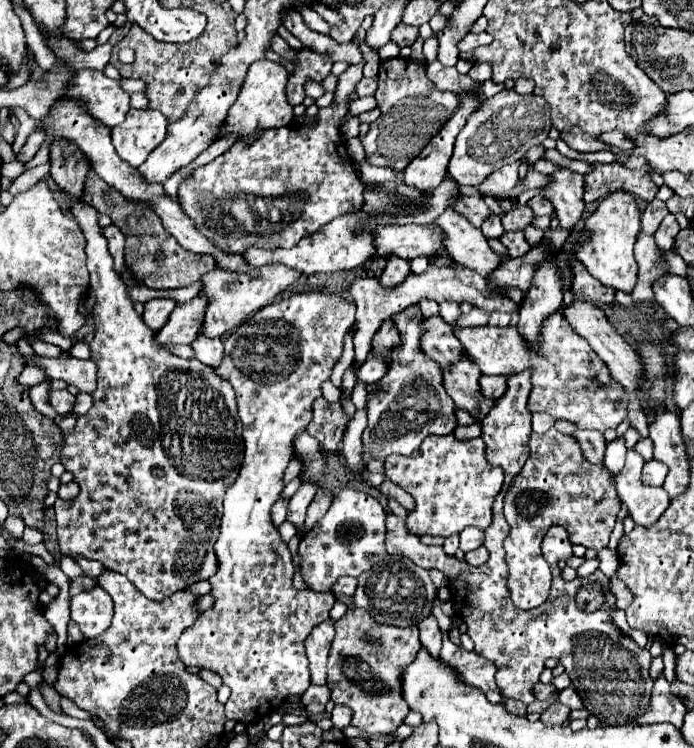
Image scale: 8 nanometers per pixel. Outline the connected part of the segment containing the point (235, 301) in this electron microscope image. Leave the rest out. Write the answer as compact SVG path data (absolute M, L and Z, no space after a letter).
M272 264L272 266L264 266L260 270L260 274L250 272L250 274L242 274L242 272L228 272L222 268L212 268L212 272L206 272L206 276L202 276L200 284L202 290L198 292L198 296L206 298L206 312L204 312L204 322L202 322L202 330L198 336L210 336L210 338L220 338L224 332L236 328L246 316L256 314L258 310L262 310L264 306L268 306L276 294L284 292L294 280L298 280L300 274L292 268L286 268L282 264Z

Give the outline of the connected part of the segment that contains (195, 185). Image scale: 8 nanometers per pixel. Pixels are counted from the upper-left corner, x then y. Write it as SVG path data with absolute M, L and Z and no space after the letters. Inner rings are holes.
M364 62L350 66L346 72L338 76L334 100L330 106L320 108L316 122L310 126L284 126L284 128L268 128L250 144L250 148L242 148L242 144L234 144L222 156L212 160L206 166L194 170L194 174L180 184L178 202L182 210L198 224L200 232L208 236L220 250L228 254L244 254L250 246L264 248L292 248L302 240L302 236L310 236L310 232L318 232L322 224L338 216L348 216L350 212L362 212L364 208L364 184L354 170L354 162L346 152L346 140L338 130L340 118L348 112L350 96L356 92L358 82L362 80ZM302 192L306 194L300 218L292 220L284 230L262 236L250 234L244 230L234 232L218 232L206 220L206 204L216 200L232 200L238 194L260 196L260 198L280 198L284 194Z

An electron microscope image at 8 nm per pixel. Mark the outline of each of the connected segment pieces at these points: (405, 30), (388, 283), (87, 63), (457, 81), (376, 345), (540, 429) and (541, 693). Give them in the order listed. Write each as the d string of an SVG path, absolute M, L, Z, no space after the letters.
M400 22L398 28L394 28L394 32L392 32L392 42L396 42L400 48L404 48L404 46L410 46L416 40L416 36L418 36L418 28L406 26Z
M392 256L388 258L388 264L380 276L380 284L384 288L394 288L394 284L402 284L402 280L406 280L408 274L410 274L410 262Z
M52 40L52 48L56 56L66 58L74 68L94 68L94 70L104 70L109 63L112 51L112 44L100 44L90 52L80 52L72 42L66 40Z
M438 60L426 64L426 72L440 90L452 90L456 94L476 94L478 90L478 84L474 80L458 74L456 68L448 68Z
M386 320L380 330L374 334L374 340L372 340L372 352L376 354L390 354L392 346L400 344L400 336L398 336L398 330L390 324L390 320Z
M532 414L532 430L538 434L544 434L546 430L550 430L554 426L554 418L550 414Z
M538 682L538 684L534 686L534 696L536 696L538 700L550 700L554 692L556 692L556 686L552 686L552 684L542 684L542 682Z

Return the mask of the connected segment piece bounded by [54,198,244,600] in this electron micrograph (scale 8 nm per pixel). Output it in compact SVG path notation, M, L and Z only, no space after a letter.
M82 198L70 202L70 214L76 218L78 226L82 228L82 234L86 238L86 256L88 256L88 272L90 272L90 288L96 294L96 304L94 304L94 316L96 316L96 330L94 330L94 340L90 342L92 348L92 360L98 366L98 386L92 392L94 404L92 408L78 416L76 430L70 438L64 440L62 446L62 464L68 472L74 474L76 484L80 486L80 494L74 500L56 500L54 510L56 510L56 522L58 522L58 544L60 552L68 556L84 556L88 560L98 560L106 570L124 574L140 592L144 592L146 598L150 600L164 600L172 596L178 590L184 590L186 586L198 582L198 580L208 580L216 572L216 554L214 542L218 538L218 524L222 518L222 496L230 484L234 484L240 466L242 466L242 424L236 416L236 394L230 382L222 380L220 376L214 374L214 370L198 360L182 360L170 350L158 346L154 342L154 332L142 322L142 318L136 314L132 300L128 296L128 288L122 282L120 274L114 272L114 260L108 252L108 240L102 234L102 228L98 224L98 210L90 208Z

